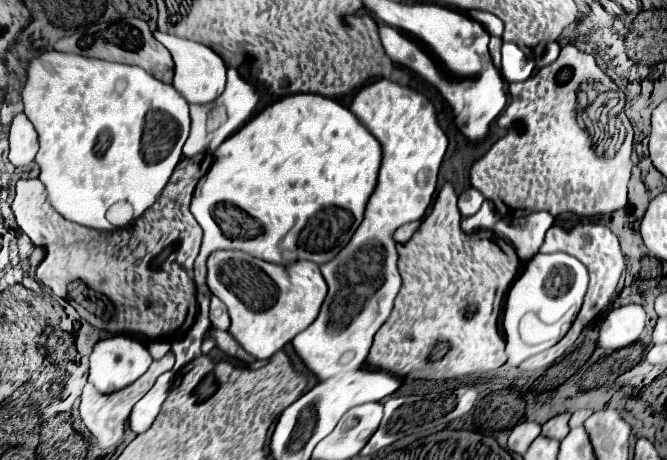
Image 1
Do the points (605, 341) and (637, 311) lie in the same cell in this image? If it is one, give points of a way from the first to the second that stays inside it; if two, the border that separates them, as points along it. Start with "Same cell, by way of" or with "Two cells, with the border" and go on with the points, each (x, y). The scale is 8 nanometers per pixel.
Same cell, by way of (621, 326)

